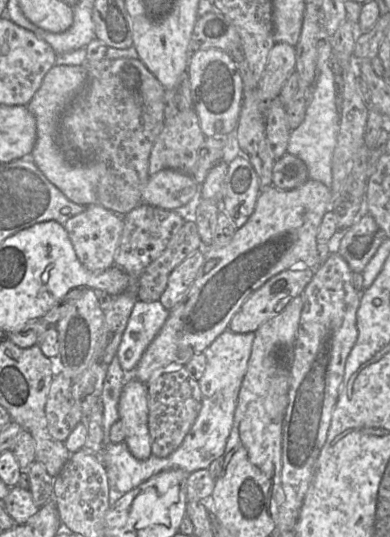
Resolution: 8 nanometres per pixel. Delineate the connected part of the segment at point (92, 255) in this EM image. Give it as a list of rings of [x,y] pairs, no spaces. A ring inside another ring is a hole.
[[[94,203],[87,206],[85,211],[68,219],[63,226],[78,260],[87,270],[99,272],[114,265],[115,254],[123,230],[123,216]]]

